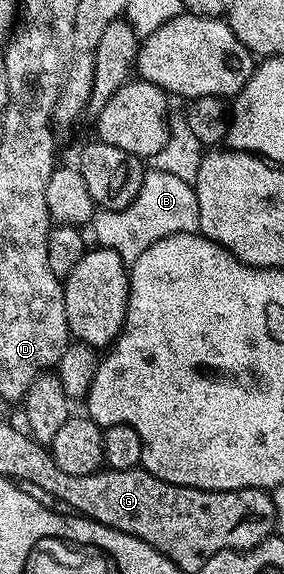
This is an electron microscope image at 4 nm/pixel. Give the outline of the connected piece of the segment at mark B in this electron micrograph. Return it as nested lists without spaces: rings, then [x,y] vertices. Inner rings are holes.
[[[148,170],[143,177],[141,193],[125,209],[120,211],[100,210],[93,220],[96,244],[111,247],[121,256],[123,262],[130,265],[145,253],[149,245],[167,235],[175,235],[175,223],[187,219],[187,211],[195,211],[197,197],[192,184],[181,181],[169,173]]]

